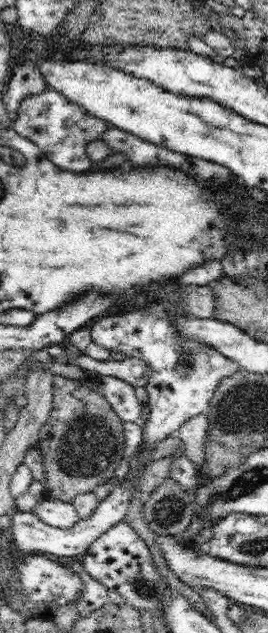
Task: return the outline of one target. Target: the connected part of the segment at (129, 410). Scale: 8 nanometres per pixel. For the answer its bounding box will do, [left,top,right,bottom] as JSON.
[98,376,140,424]

